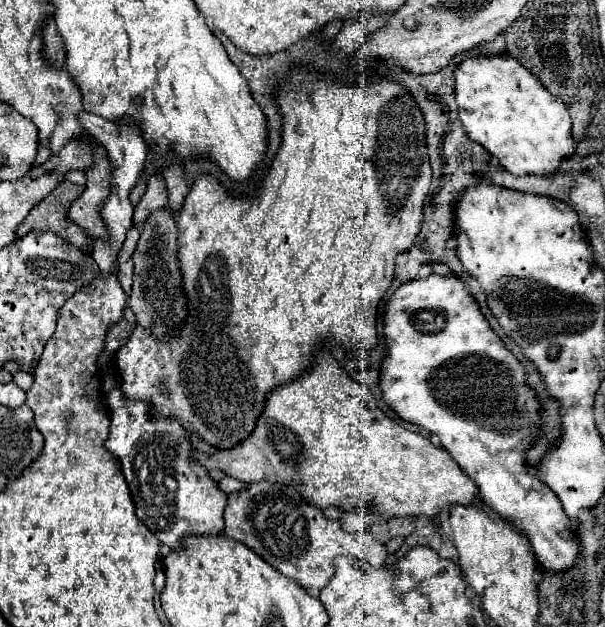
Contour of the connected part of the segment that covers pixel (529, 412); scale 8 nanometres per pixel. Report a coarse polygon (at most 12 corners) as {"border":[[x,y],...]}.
{"border":[[458,277],[386,303],[382,399],[440,437],[546,571],[578,541],[528,471],[540,403]]}

